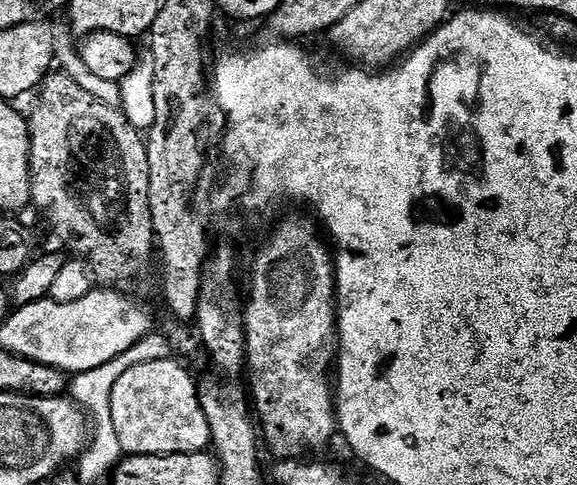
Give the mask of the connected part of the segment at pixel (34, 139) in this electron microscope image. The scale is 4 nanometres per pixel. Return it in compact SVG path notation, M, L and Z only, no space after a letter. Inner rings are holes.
M61 71L49 72L40 82L35 97L32 117L30 113L27 118L31 204L48 216L53 231L65 245L63 248L83 261L101 286L123 286L120 285L123 281L134 280L151 261L153 264L156 249L150 219L150 159L145 138L130 125L119 108L102 103Z

